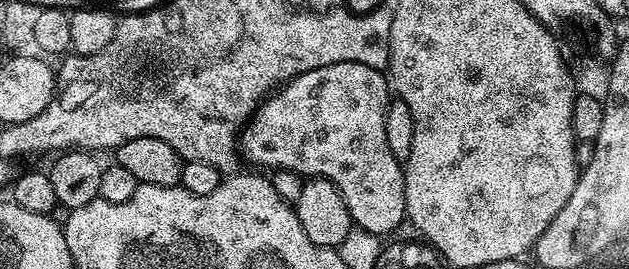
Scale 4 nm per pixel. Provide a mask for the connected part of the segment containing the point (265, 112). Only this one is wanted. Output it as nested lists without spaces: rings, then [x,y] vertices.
[[[337,63],[336,65],[324,65],[320,69],[312,69],[294,76],[293,79],[287,79],[273,93],[265,96],[258,108],[250,116],[248,122],[240,131],[240,155],[243,160],[246,159],[251,163],[251,168],[266,169],[262,167],[270,167],[269,169],[277,169],[280,171],[294,171],[303,177],[313,177],[316,179],[326,179],[339,190],[340,197],[343,198],[344,205],[347,206],[351,221],[354,227],[364,229],[368,233],[379,237],[386,237],[386,234],[397,232],[403,226],[406,219],[406,194],[404,193],[404,185],[408,182],[407,176],[404,174],[403,164],[392,153],[392,149],[388,149],[388,137],[384,134],[384,117],[386,116],[386,106],[392,98],[391,88],[388,86],[388,79],[383,72],[372,69],[368,65],[360,65],[359,63]]]

